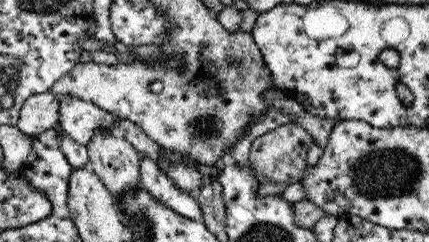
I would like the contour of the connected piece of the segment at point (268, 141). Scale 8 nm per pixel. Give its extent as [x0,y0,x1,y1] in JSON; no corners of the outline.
[248,124,312,184]

